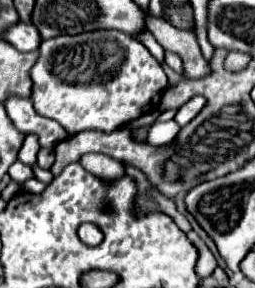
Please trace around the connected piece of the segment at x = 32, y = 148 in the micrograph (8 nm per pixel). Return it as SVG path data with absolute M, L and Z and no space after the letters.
M26 135L24 145L22 145L20 153L18 153L18 159L20 159L24 165L34 165L34 163L36 163L38 149L40 149L40 145L38 145L38 137L34 137L34 135Z

